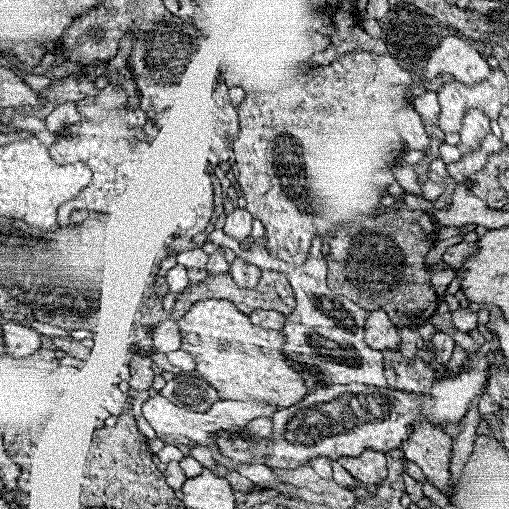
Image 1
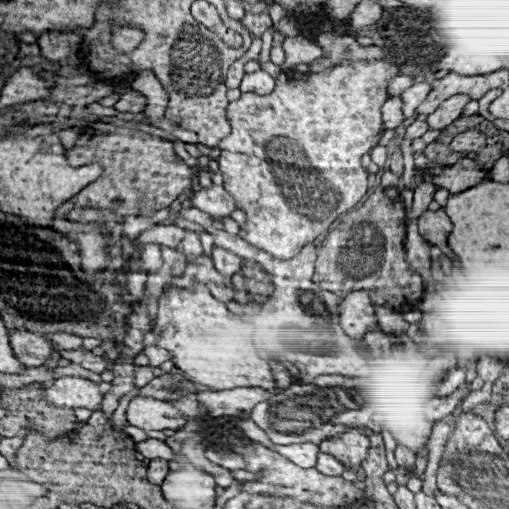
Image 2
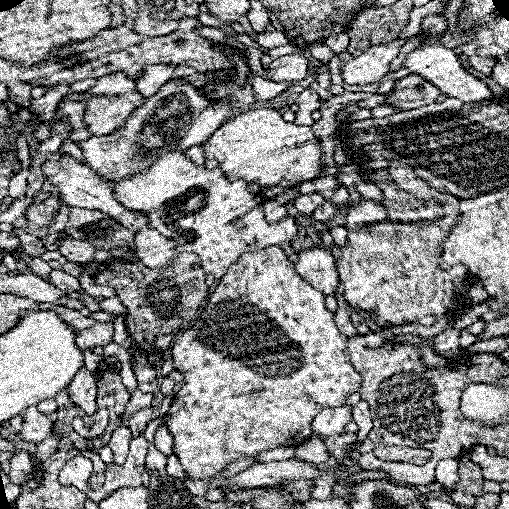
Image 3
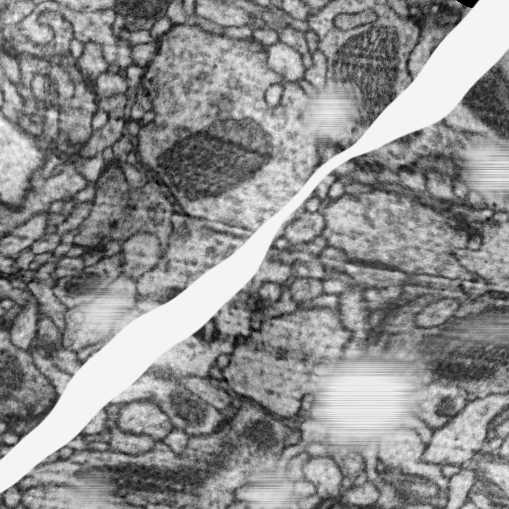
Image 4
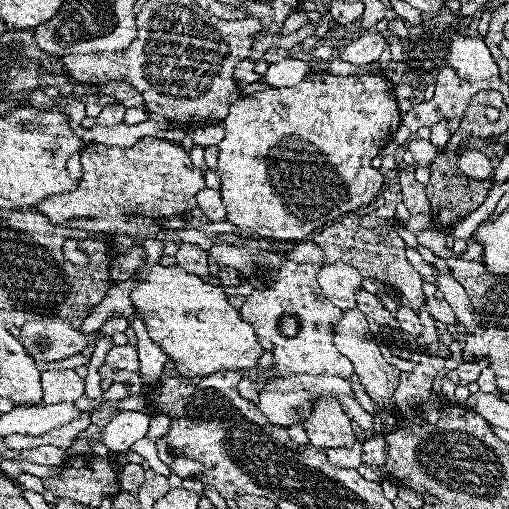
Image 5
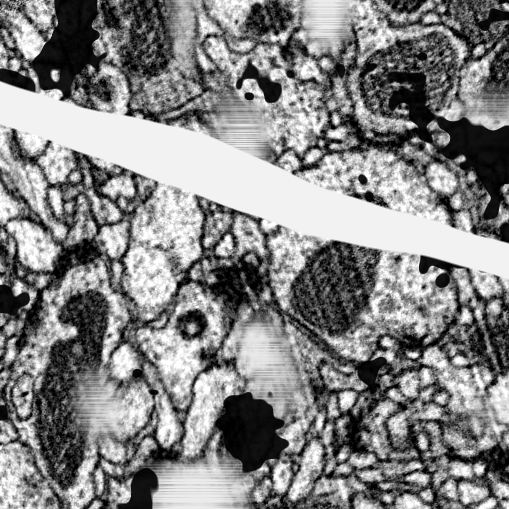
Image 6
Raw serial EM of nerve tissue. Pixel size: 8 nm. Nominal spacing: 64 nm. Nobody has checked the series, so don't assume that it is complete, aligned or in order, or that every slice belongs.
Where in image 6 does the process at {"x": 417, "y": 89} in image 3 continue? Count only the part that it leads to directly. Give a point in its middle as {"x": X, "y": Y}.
{"x": 108, "y": 90}

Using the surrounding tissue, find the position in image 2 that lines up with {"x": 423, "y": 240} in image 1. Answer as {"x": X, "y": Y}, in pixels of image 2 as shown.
{"x": 395, "y": 216}

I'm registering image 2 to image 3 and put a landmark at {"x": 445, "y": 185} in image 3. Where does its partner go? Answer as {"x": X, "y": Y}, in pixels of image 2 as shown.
{"x": 51, "y": 239}

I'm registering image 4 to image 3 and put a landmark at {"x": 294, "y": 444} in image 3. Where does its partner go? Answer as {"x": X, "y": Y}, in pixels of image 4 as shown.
{"x": 254, "y": 43}

